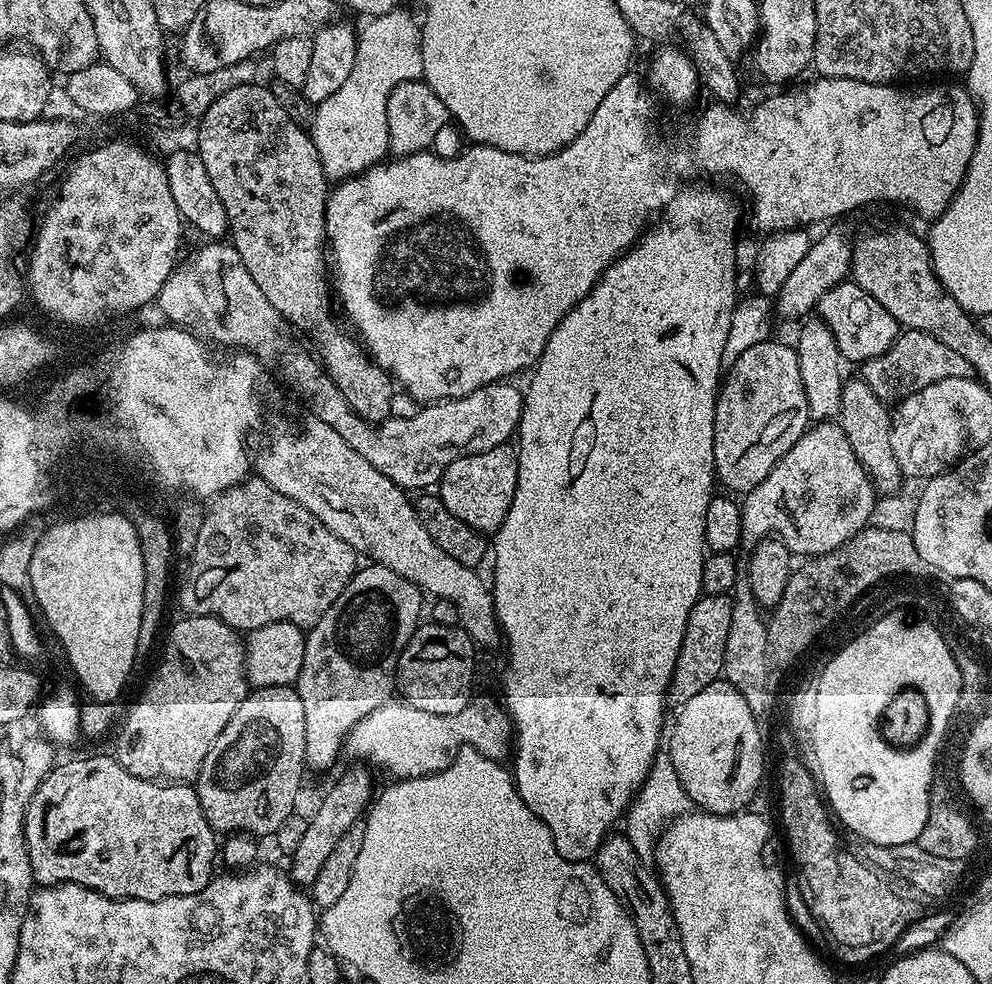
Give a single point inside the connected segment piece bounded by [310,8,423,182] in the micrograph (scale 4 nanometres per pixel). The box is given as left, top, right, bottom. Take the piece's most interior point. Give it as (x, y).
(350, 130)

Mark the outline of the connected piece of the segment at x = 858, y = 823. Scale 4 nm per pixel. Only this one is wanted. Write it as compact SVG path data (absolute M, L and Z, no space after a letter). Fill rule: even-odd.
M891 614L881 617L876 623L853 640L834 659L828 661L824 671L818 679L817 692L817 716L810 728L812 733L812 748L816 751L816 764L818 780L822 785L826 804L834 813L835 819L841 825L845 824L854 835L869 845L882 847L898 846L899 844L911 844L916 842L922 834L922 828L926 825L928 816L928 800L931 794L931 785L927 781L926 770L932 764L932 747L935 740L940 740L940 731L951 725L952 711L960 700L960 680L962 681L962 668L957 657L952 656L947 648L945 633L936 629L934 625L927 624L927 619L899 620L899 615Z

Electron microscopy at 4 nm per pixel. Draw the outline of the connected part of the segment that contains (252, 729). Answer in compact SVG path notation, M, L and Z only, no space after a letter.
M278 685L257 688L234 710L234 718L226 722L226 730L218 734L218 742L210 746L206 762L202 762L194 787L202 814L217 834L247 834L253 838L275 837L278 826L297 811L296 795L300 792L300 775L306 772L306 717L302 698L295 687Z

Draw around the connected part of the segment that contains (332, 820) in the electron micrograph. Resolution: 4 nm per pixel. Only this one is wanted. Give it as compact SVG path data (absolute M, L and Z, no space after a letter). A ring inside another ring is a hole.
M364 766L352 767L356 768L342 773L336 785L321 798L316 813L307 817L306 835L302 837L298 850L290 853L290 879L297 886L310 886L314 878L318 878L318 870L322 870L326 857L332 853L334 846L338 846L338 838L342 838L342 834L346 834L346 830L350 830L350 826L354 826L354 822L367 813L374 799L371 776L373 773Z

